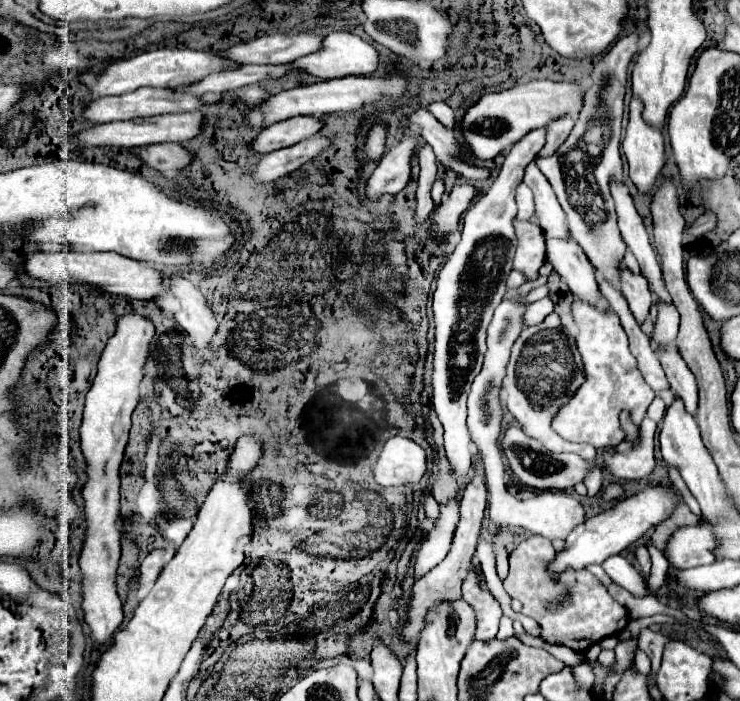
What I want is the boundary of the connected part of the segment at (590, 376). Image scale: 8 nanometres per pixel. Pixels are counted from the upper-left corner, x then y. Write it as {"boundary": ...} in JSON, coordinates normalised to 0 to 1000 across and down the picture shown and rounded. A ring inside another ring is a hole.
{"boundary":[[[777,431],[772,439],[774,459],[780,465],[780,496],[788,511],[791,545],[777,556],[766,576],[761,576],[747,593],[745,611],[769,631],[799,633],[804,639],[834,636],[845,628],[845,613],[839,611],[836,591],[850,588],[858,608],[866,605],[874,579],[885,568],[885,559],[874,551],[861,528],[861,516],[847,494],[847,479],[836,454],[823,442],[823,437],[799,437],[791,431]]]}

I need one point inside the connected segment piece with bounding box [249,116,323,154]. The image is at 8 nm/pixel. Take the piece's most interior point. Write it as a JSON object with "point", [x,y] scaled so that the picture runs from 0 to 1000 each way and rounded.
{"point":[391,188]}

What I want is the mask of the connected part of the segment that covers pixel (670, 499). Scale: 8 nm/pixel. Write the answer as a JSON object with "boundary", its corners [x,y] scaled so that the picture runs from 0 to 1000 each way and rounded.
{"boundary":[[[872,696],[869,702],[839,713],[831,725],[801,736],[782,750],[764,767],[764,785],[753,787],[750,796],[739,805],[739,819],[747,830],[766,813],[791,813],[801,805],[815,805],[823,793],[836,790],[842,782],[864,770],[880,750],[888,750],[901,733],[907,733],[907,722],[912,722],[912,710],[920,710],[912,696]]]}

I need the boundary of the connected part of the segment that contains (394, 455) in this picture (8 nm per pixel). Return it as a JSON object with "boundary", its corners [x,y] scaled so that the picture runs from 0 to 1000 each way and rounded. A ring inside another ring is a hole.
{"boundary":[[[531,622],[520,631],[518,645],[504,662],[501,673],[515,693],[564,690],[574,676],[577,648],[553,625]]]}

